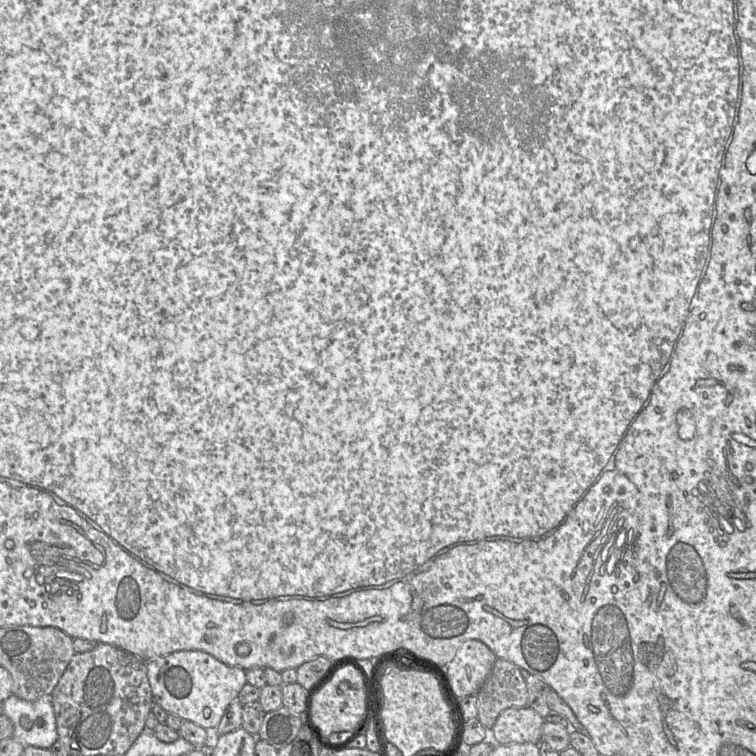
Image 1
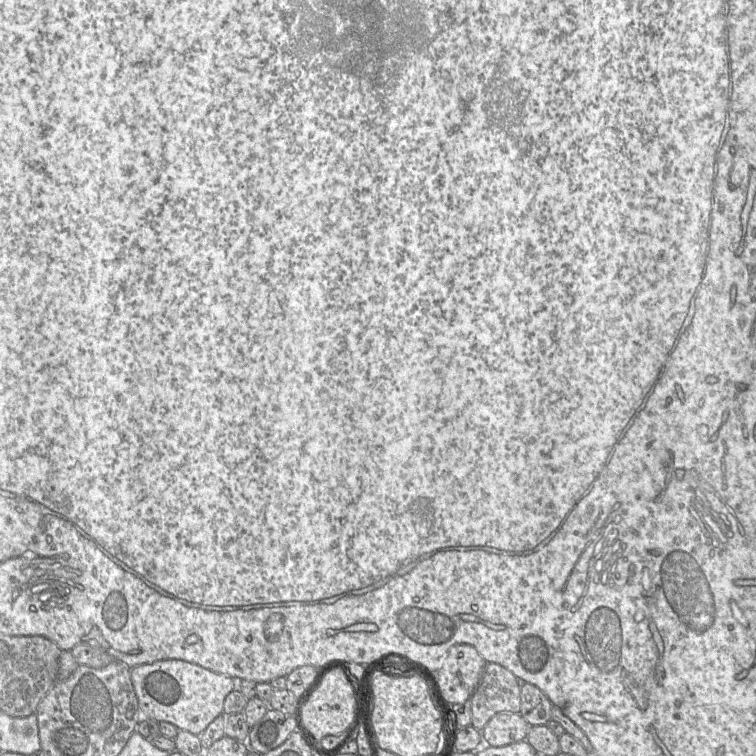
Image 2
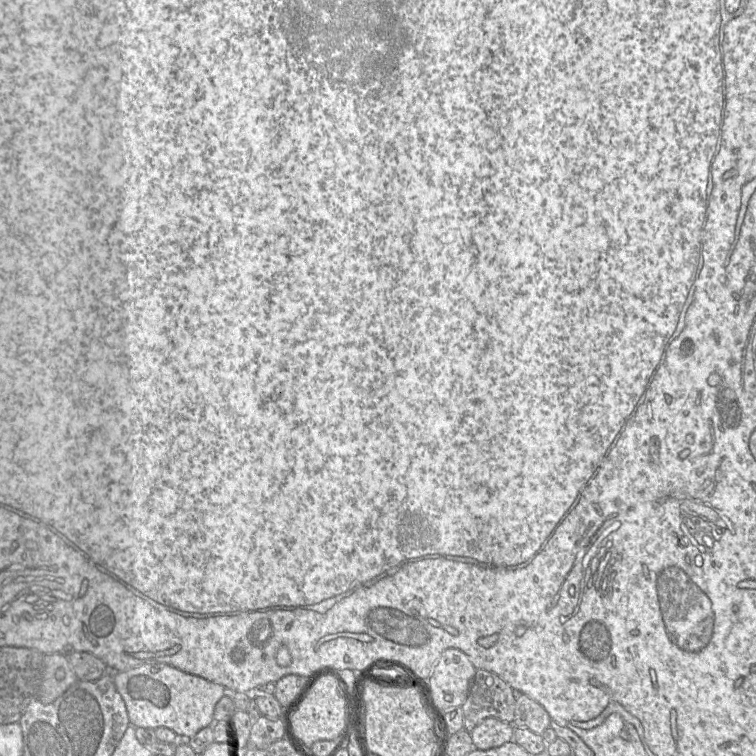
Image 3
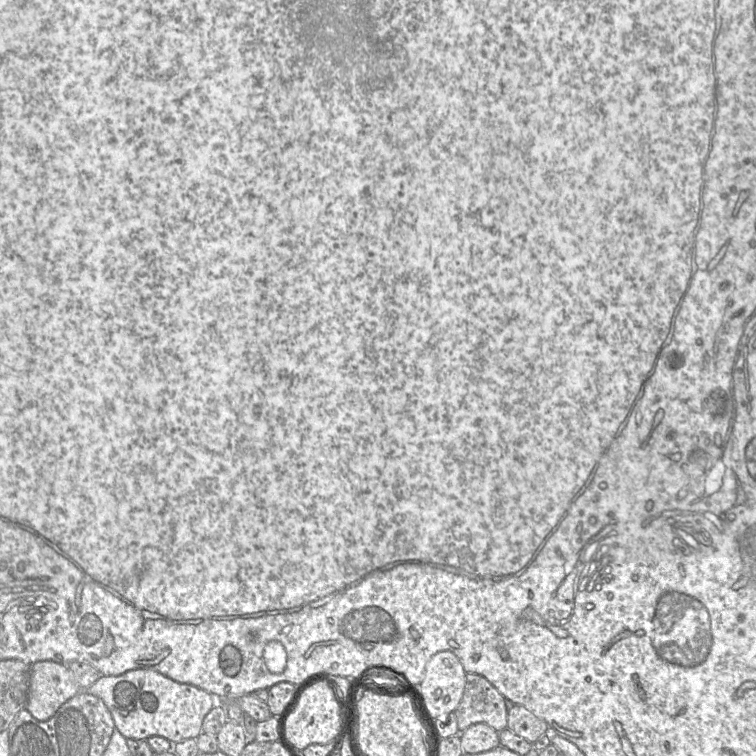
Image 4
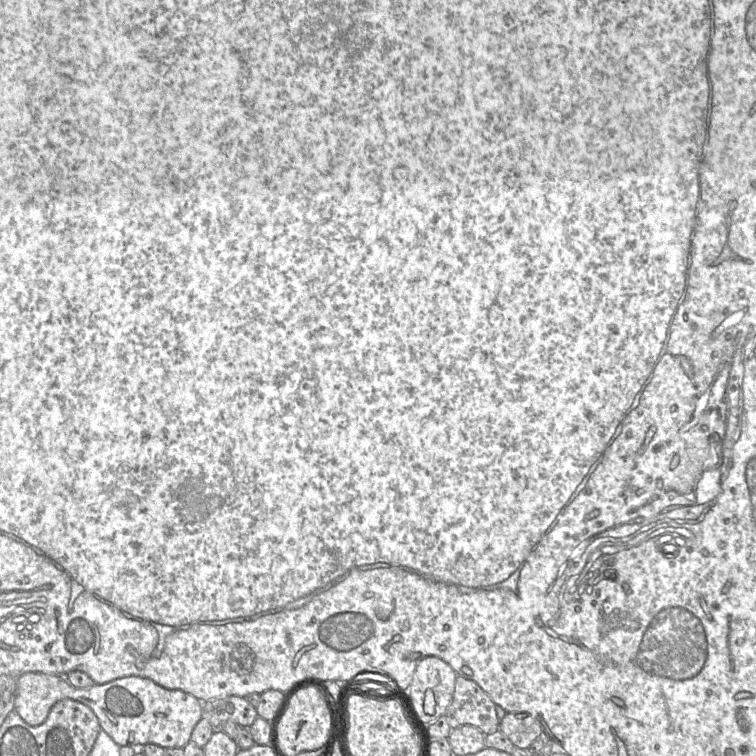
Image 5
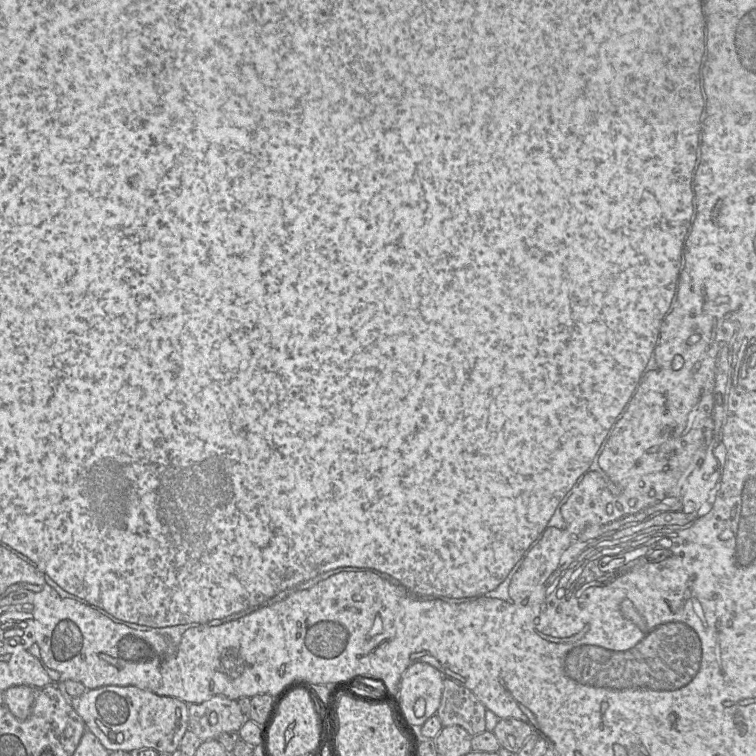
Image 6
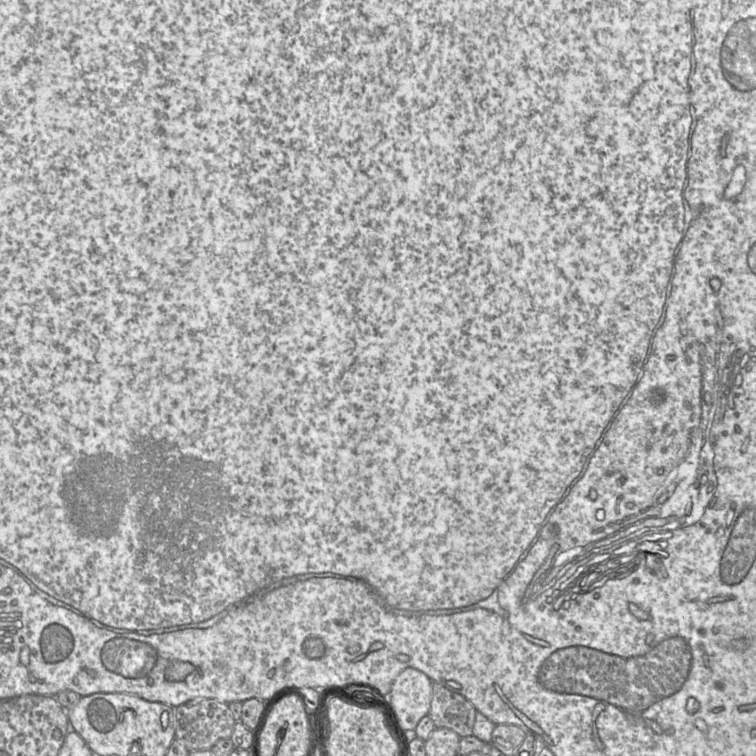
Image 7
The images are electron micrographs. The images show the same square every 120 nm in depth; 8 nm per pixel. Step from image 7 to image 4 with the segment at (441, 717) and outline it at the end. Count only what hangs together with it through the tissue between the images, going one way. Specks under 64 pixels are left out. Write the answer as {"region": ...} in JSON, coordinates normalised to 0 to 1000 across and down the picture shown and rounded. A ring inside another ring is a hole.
{"region":[[[616,889],[611,925],[601,940],[607,968],[628,956],[643,956],[657,968],[671,963],[672,931],[675,930],[640,894]]]}

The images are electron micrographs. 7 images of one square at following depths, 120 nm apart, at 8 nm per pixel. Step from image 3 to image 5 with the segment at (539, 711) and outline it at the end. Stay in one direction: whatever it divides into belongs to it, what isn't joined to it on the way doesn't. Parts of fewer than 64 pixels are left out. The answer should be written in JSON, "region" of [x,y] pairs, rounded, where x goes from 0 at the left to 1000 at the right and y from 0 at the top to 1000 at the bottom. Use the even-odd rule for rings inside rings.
{"region":[[[669,942],[660,955],[660,966],[685,989],[698,989],[717,970],[716,958],[692,942]]]}

